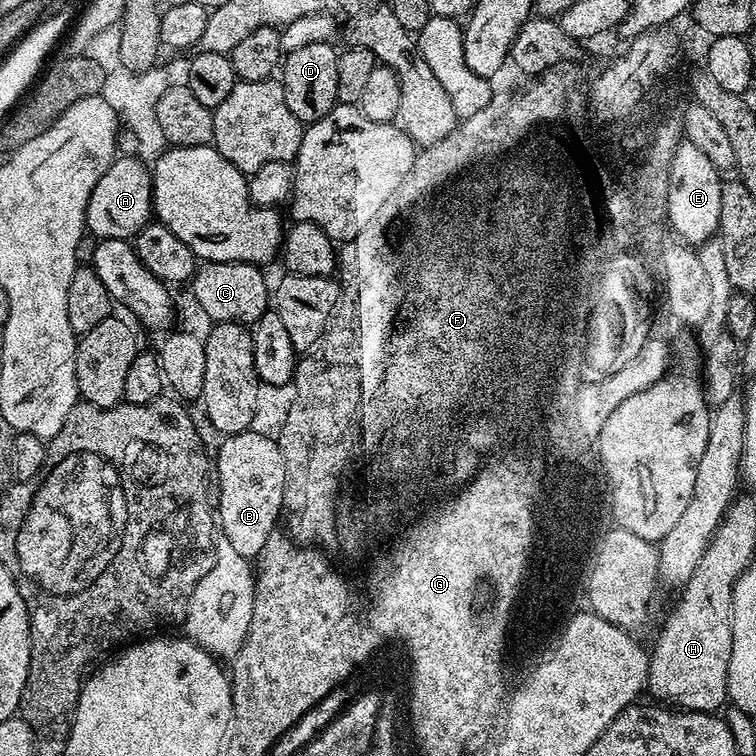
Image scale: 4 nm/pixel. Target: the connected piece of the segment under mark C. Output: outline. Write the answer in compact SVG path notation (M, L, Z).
M204 262L190 281L190 294L198 300L213 322L235 320L245 326L255 324L270 308L270 284L264 281L259 267L246 262Z

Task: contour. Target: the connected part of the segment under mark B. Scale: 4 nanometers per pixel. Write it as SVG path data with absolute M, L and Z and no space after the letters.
M249 430L233 436L225 436L219 442L220 449L214 452L214 476L220 479L220 512L218 508L218 528L226 538L230 538L230 546L238 550L238 554L255 558L260 555L262 546L266 546L266 538L277 531L284 510L284 483L286 482L286 462L282 462L282 450L275 439L272 440L264 432Z

